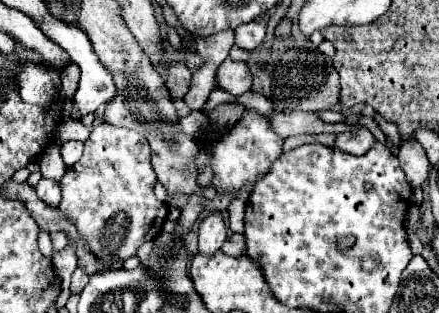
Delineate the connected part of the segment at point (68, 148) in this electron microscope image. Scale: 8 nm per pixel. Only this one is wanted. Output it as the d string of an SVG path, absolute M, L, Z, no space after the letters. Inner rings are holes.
M65 142L61 146L61 156L67 166L73 166L83 156L83 142Z

